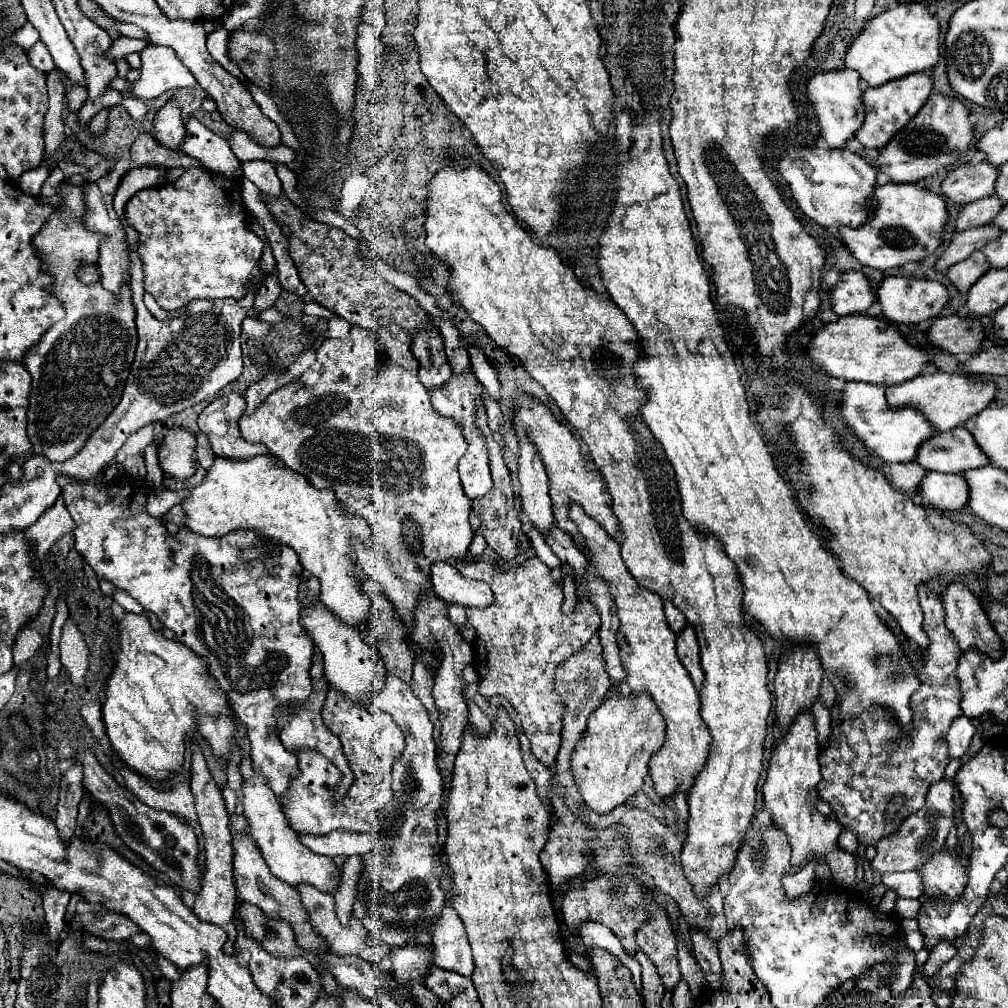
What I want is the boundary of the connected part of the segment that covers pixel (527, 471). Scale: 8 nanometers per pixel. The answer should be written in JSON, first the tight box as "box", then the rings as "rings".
{"box":[518,435,554,533],"rings":[[[524,435],[520,437],[518,479],[520,479],[520,499],[524,513],[542,533],[548,533],[554,521],[548,495],[548,475],[536,447]]]}

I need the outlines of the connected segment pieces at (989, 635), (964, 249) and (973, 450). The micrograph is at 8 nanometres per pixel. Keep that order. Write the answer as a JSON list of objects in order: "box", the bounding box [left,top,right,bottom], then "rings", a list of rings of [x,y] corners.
[{"box":[940,583,1002,659],"rings":[[[950,583],[940,597],[944,609],[946,609],[946,627],[952,631],[954,639],[958,641],[960,649],[966,651],[968,647],[978,647],[980,651],[988,653],[992,659],[1000,659],[998,649],[1002,649],[1002,639],[998,637],[998,633],[994,631],[992,623],[986,617],[986,611],[982,609],[982,605],[978,603],[978,599],[972,595],[972,591],[962,585],[962,583]]]},{"box":[936,225,1000,271],"rings":[[[982,225],[982,227],[974,227],[974,229],[966,229],[966,231],[956,233],[952,243],[944,249],[944,253],[940,255],[940,259],[936,263],[938,271],[946,271],[954,263],[964,261],[974,251],[978,251],[984,245],[988,245],[990,241],[994,241],[998,235],[1000,235],[1000,229],[992,227],[992,225]]]},{"box":[916,427,990,473],"rings":[[[964,427],[936,433],[920,447],[916,461],[926,471],[940,473],[964,473],[990,463],[984,451],[980,451],[976,439],[972,439],[970,431],[964,431]]]}]

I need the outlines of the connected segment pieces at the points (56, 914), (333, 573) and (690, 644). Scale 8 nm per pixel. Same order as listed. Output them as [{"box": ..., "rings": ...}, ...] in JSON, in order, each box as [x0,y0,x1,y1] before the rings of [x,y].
[{"box":[44,885,70,943],"rings":[[[52,885],[44,893],[44,911],[46,911],[46,937],[56,943],[64,933],[64,915],[70,901],[70,893],[58,891]]]},{"box":[182,455,374,645],"rings":[[[258,455],[248,461],[216,457],[204,483],[194,487],[192,495],[182,505],[186,511],[184,525],[200,535],[222,537],[236,529],[254,529],[272,539],[270,543],[276,547],[288,545],[294,549],[304,571],[320,579],[320,601],[324,601],[324,605],[330,607],[344,623],[358,627],[362,637],[374,645],[374,641],[366,635],[372,605],[362,595],[362,583],[354,563],[356,555],[350,545],[352,535],[364,539],[364,527],[368,527],[368,523],[360,517],[344,515],[330,489],[312,487],[306,477],[290,471],[274,457]]]},{"box":[676,625,704,685],"rings":[[[686,625],[684,631],[680,631],[676,639],[676,651],[682,665],[688,669],[694,685],[700,685],[704,681],[704,671],[700,667],[700,647],[698,647],[696,631],[692,625]]]}]

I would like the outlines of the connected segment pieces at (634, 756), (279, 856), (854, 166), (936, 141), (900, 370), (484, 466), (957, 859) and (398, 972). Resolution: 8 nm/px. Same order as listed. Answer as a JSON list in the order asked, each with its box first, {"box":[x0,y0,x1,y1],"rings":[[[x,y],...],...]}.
[{"box":[572,685,664,815],"rings":[[[612,685],[602,703],[590,713],[584,739],[572,755],[572,771],[586,805],[604,815],[632,797],[648,775],[650,757],[664,743],[664,717],[648,693],[624,693]]]},{"box":[242,773,342,895],"rings":[[[252,773],[250,779],[242,781],[242,807],[244,807],[244,815],[250,821],[248,833],[254,837],[256,845],[262,851],[266,865],[278,879],[284,879],[290,885],[310,883],[328,895],[336,895],[338,883],[342,879],[340,867],[330,857],[312,853],[308,847],[304,847],[298,841],[298,833],[288,827],[284,813],[282,813],[280,805],[276,803],[276,795],[274,795],[274,791],[268,789],[264,775]]]},{"box":[780,147,878,227],"rings":[[[798,147],[784,153],[780,173],[792,189],[800,209],[822,227],[862,227],[870,213],[878,171],[848,149]]]},{"box":[876,93,974,183],"rings":[[[942,93],[930,95],[920,113],[902,131],[898,131],[886,147],[880,149],[876,169],[890,175],[894,183],[916,183],[918,179],[934,175],[942,167],[954,165],[974,143],[974,125],[968,115],[970,111],[960,99]]]},{"box":[806,315,932,387],"rings":[[[846,315],[836,323],[828,323],[812,337],[806,355],[830,377],[864,381],[884,387],[910,381],[912,377],[920,375],[922,367],[932,359],[924,349],[910,345],[898,331],[896,323],[884,321],[884,317],[870,315]]]},{"box":[458,433,490,497],"rings":[[[466,433],[468,451],[458,463],[460,479],[464,493],[468,497],[482,497],[490,491],[490,463],[488,463],[488,447],[484,447],[484,437],[480,433]]]},{"box":[918,851,968,899],"rings":[[[938,851],[932,859],[918,869],[924,879],[924,891],[928,897],[942,897],[942,899],[958,899],[966,887],[966,863],[968,859],[956,853]]]},{"box":[392,943,434,987],"rings":[[[408,943],[406,947],[392,949],[392,975],[402,987],[410,987],[410,981],[424,983],[428,969],[434,961],[432,951],[428,947],[416,947],[416,943]]]}]

